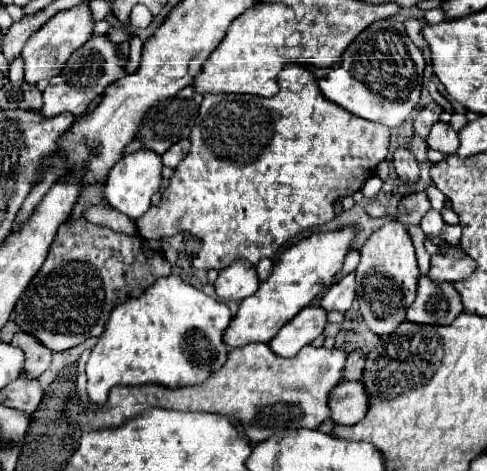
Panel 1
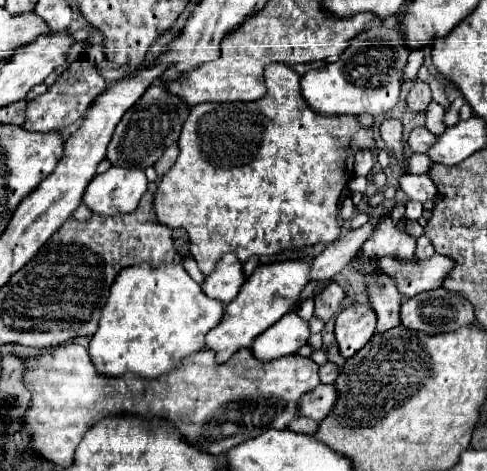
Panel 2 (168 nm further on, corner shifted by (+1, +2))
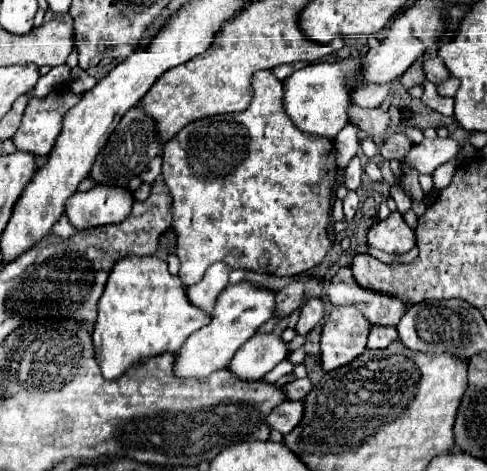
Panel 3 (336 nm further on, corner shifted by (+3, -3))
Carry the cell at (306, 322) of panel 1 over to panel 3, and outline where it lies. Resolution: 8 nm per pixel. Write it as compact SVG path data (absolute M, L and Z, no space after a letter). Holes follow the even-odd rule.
M255 334L251 340L247 340L239 350L237 356L229 362L229 368L233 376L241 380L261 380L273 366L277 366L281 360L287 358L287 344L271 334Z

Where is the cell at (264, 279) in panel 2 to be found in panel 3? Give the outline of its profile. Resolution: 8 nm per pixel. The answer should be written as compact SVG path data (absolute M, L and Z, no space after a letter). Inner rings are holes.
M247 282L225 286L225 292L217 298L217 304L211 312L211 322L203 326L201 330L193 332L185 344L181 346L181 352L175 354L175 366L173 374L179 378L203 378L217 370L227 368L233 354L257 332L257 328L273 318L275 310L275 294L269 290L253 288Z

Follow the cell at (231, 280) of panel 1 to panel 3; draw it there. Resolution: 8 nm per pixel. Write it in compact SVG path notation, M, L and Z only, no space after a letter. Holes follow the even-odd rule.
M217 262L213 266L209 266L207 272L205 272L205 276L197 284L193 284L193 286L187 288L189 302L193 306L197 306L197 308L203 308L203 312L211 314L219 292L229 282L229 272L231 272L231 268L227 264L223 264L223 262Z

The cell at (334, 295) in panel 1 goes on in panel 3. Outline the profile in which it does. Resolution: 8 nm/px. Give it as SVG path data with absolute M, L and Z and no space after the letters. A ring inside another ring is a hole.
M309 298L309 300L301 306L301 310L299 310L299 322L297 322L297 326L295 326L297 334L305 336L317 322L321 322L323 314L325 314L323 300L319 300L319 298Z

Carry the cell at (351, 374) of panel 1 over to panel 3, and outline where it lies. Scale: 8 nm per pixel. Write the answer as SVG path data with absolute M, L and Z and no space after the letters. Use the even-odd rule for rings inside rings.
M301 378L301 380L293 380L293 382L287 382L283 386L283 392L285 392L285 398L287 400L303 400L303 396L307 396L307 392L311 390L311 380L309 378Z

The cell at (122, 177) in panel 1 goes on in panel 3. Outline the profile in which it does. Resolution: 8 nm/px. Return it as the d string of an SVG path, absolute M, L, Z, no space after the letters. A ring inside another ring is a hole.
M93 186L69 198L65 214L75 230L117 224L131 212L133 196L119 186Z

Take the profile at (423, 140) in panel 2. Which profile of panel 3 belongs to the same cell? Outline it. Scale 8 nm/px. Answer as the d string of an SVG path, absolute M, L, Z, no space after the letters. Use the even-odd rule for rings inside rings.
M389 134L389 136L383 138L379 154L385 160L401 160L409 152L411 146L413 144L411 144L411 140L405 134Z

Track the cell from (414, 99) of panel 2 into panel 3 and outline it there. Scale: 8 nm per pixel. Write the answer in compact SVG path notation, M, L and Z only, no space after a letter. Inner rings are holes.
M413 62L413 64L407 68L407 72L401 76L401 84L403 84L405 88L411 88L411 86L415 86L415 84L421 84L423 80L425 80L425 74L423 74L423 68L421 68L419 62Z

